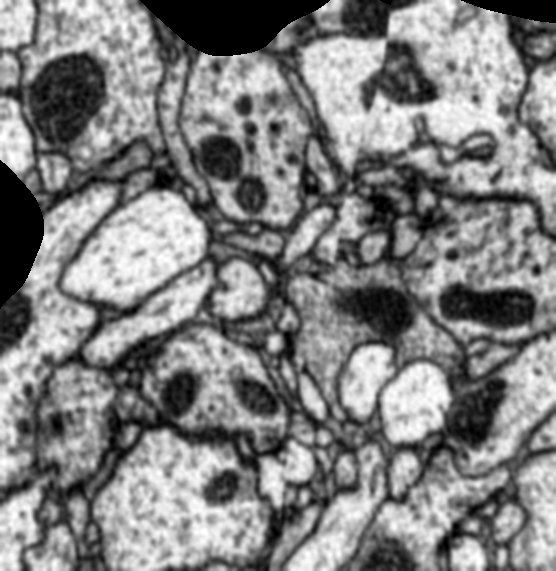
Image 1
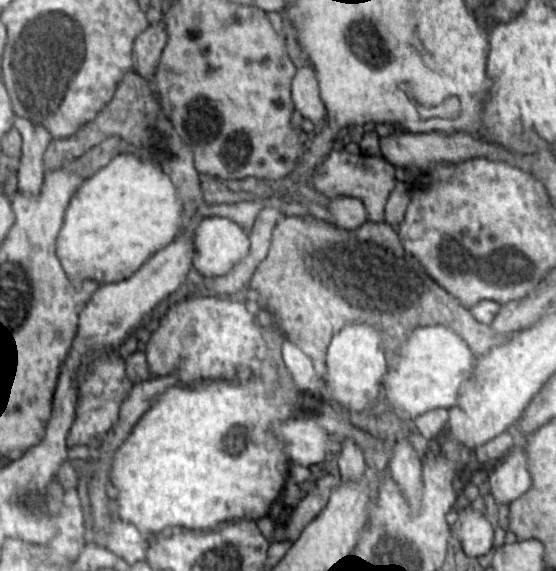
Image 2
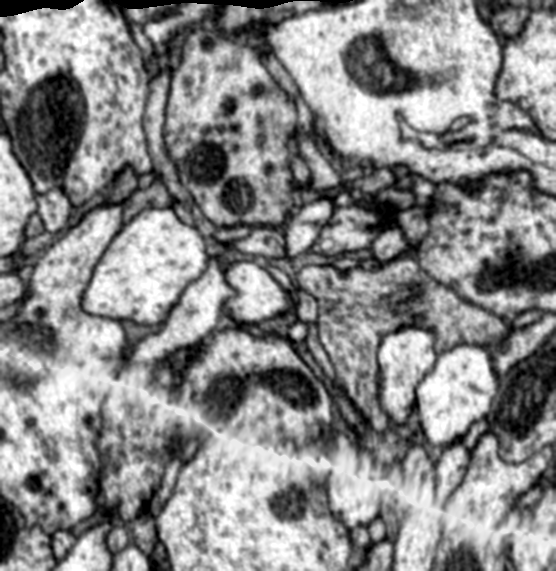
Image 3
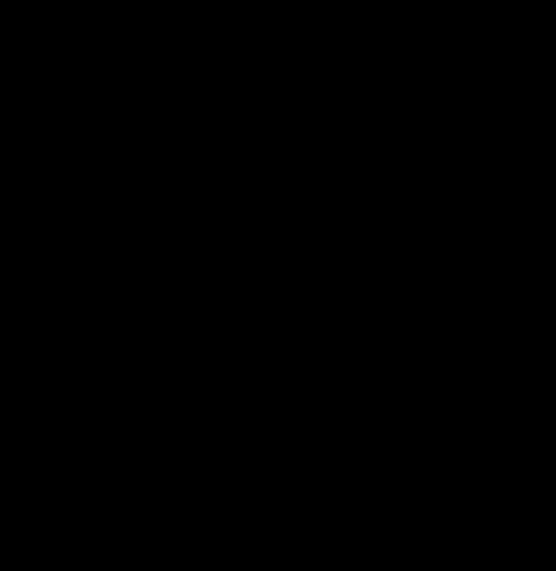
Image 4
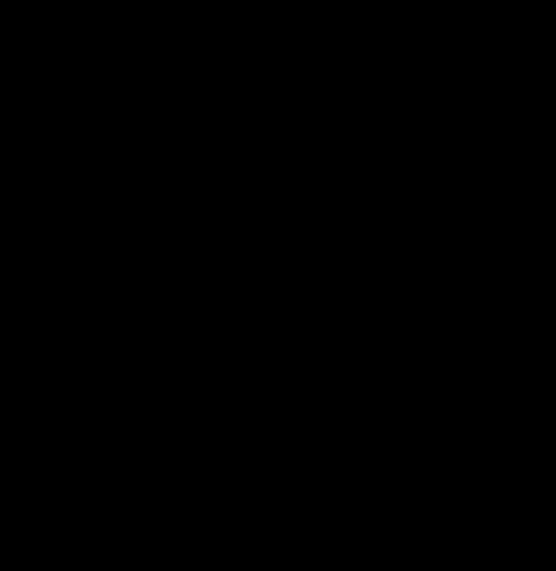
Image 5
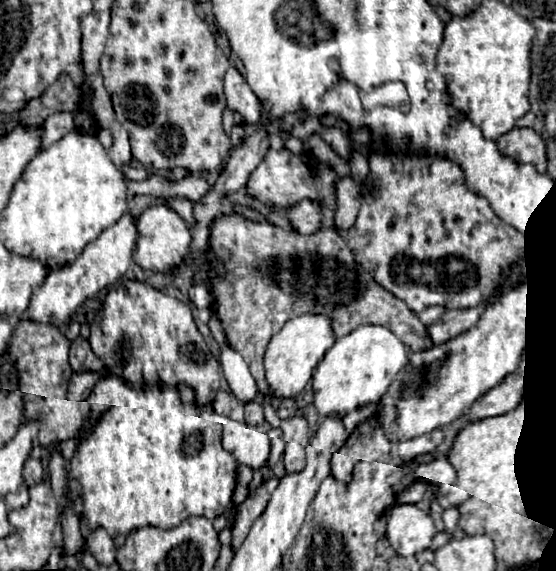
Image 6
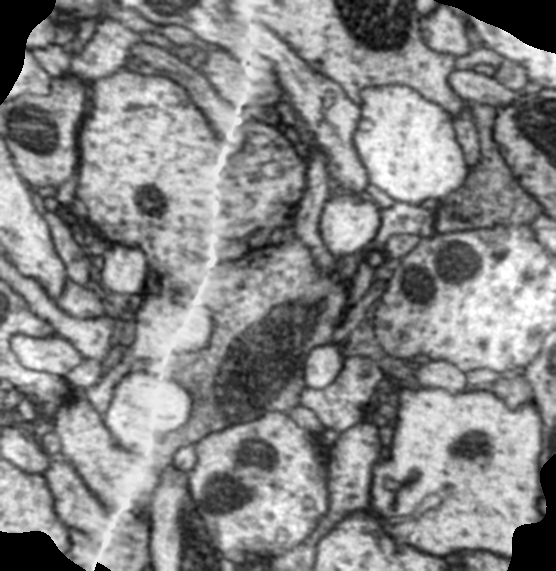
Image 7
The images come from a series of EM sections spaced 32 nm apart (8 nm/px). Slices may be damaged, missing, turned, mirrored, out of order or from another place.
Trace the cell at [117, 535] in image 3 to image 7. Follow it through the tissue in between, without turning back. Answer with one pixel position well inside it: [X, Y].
[179, 36]

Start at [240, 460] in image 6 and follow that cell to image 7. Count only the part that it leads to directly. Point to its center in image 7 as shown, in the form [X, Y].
[124, 270]

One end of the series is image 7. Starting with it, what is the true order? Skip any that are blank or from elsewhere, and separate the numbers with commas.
7, 2, 6, 1, 3

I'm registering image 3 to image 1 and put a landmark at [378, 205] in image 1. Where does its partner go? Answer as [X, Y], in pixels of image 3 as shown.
[379, 209]

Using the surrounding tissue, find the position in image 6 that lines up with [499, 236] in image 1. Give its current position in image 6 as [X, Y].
[428, 202]

